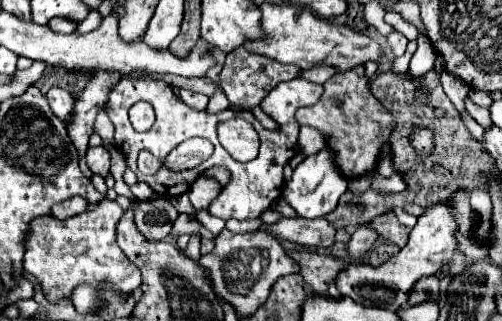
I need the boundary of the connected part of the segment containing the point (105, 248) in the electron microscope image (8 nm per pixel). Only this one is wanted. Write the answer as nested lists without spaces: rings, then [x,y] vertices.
[[[103,199],[95,209],[83,211],[83,213],[73,215],[63,221],[45,215],[45,217],[37,217],[31,223],[31,233],[25,239],[23,267],[37,277],[47,301],[67,299],[67,293],[71,293],[71,289],[75,289],[75,285],[79,285],[79,281],[111,281],[111,285],[115,285],[119,289],[119,293],[133,293],[141,285],[139,267],[125,257],[125,253],[119,249],[119,245],[115,241],[117,239],[115,227],[117,227],[121,215],[123,215],[123,209],[115,201]]]

